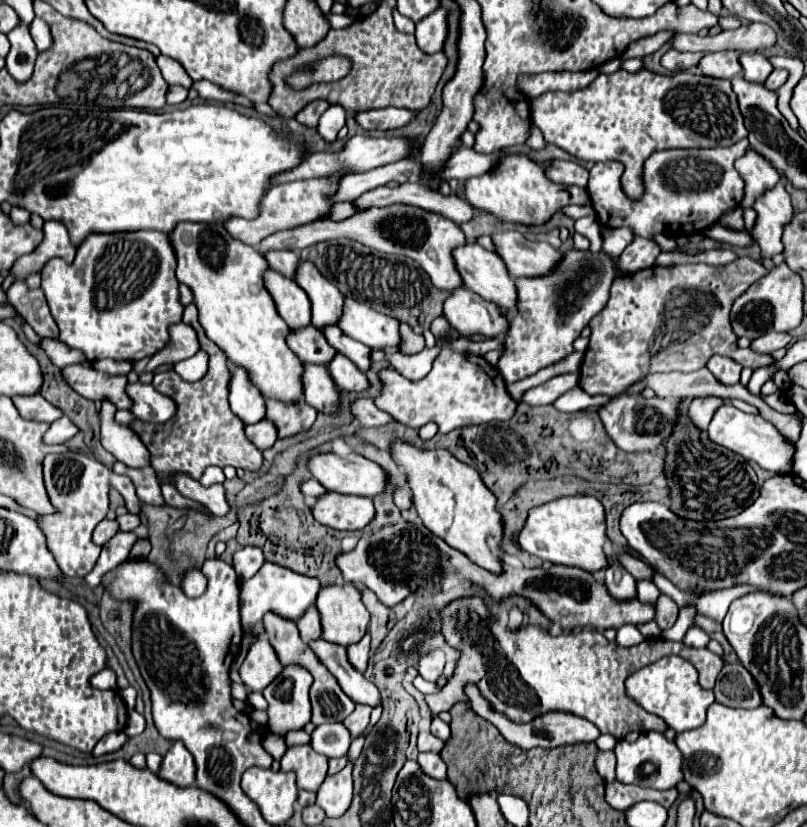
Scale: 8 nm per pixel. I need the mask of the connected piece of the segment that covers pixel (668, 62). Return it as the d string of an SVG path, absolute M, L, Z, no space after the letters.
M667 50L661 58L661 66L675 72L675 70L689 70L699 66L699 60L705 54L691 54L691 52L677 52L677 50Z

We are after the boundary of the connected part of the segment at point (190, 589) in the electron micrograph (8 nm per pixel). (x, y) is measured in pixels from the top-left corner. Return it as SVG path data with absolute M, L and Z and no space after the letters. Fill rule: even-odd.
M187 570L185 574L183 574L183 578L181 578L181 588L183 588L183 592L189 596L189 598L197 598L197 596L201 596L203 592L205 592L205 588L207 588L207 580L205 580L205 576L203 576L203 572L201 570Z

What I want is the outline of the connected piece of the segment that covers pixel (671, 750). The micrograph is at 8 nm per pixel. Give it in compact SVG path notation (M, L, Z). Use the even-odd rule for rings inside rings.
M643 732L635 742L619 740L615 748L617 756L617 780L625 784L635 784L641 788L669 790L683 780L683 756L675 742L669 742L663 734Z

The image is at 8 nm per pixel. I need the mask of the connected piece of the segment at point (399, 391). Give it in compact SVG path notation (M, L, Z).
M443 350L435 362L433 370L419 382L411 382L397 374L393 368L381 370L379 378L385 388L375 404L389 412L401 424L419 430L427 422L435 422L441 434L447 434L455 428L477 426L491 420L507 420L515 414L517 402L507 392L503 376L497 368L485 362L481 356Z

